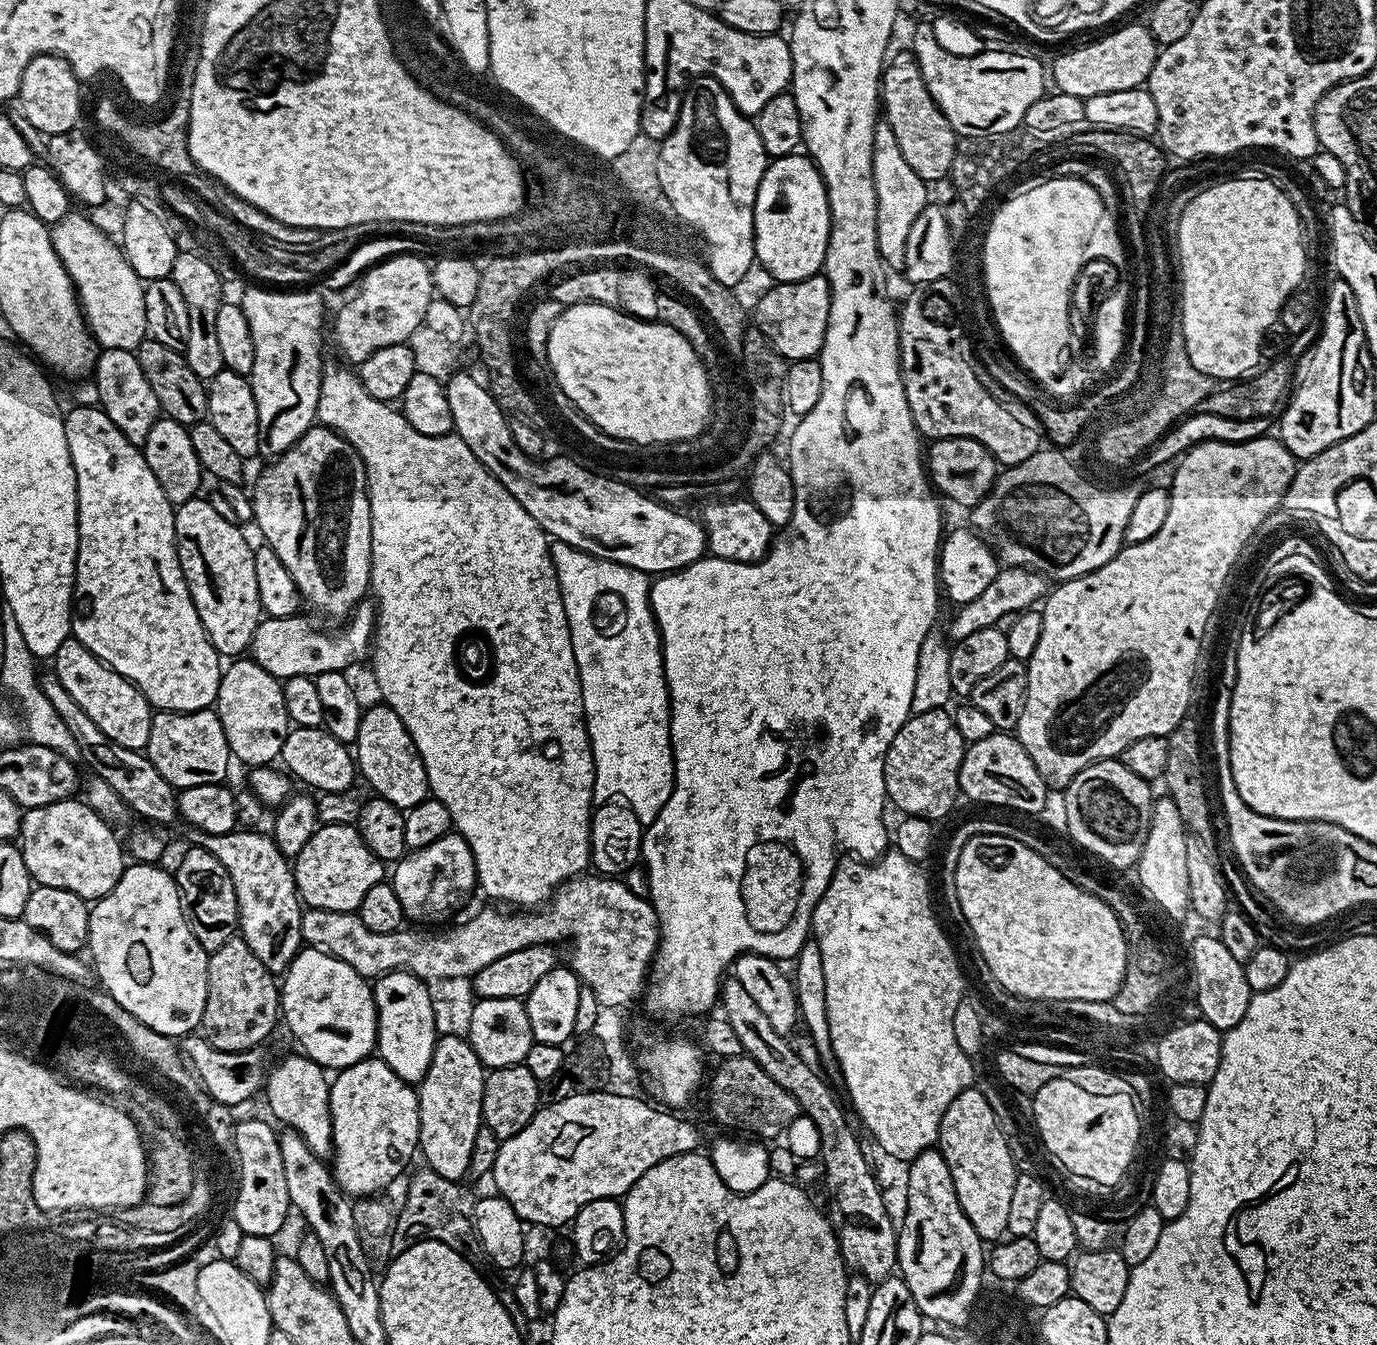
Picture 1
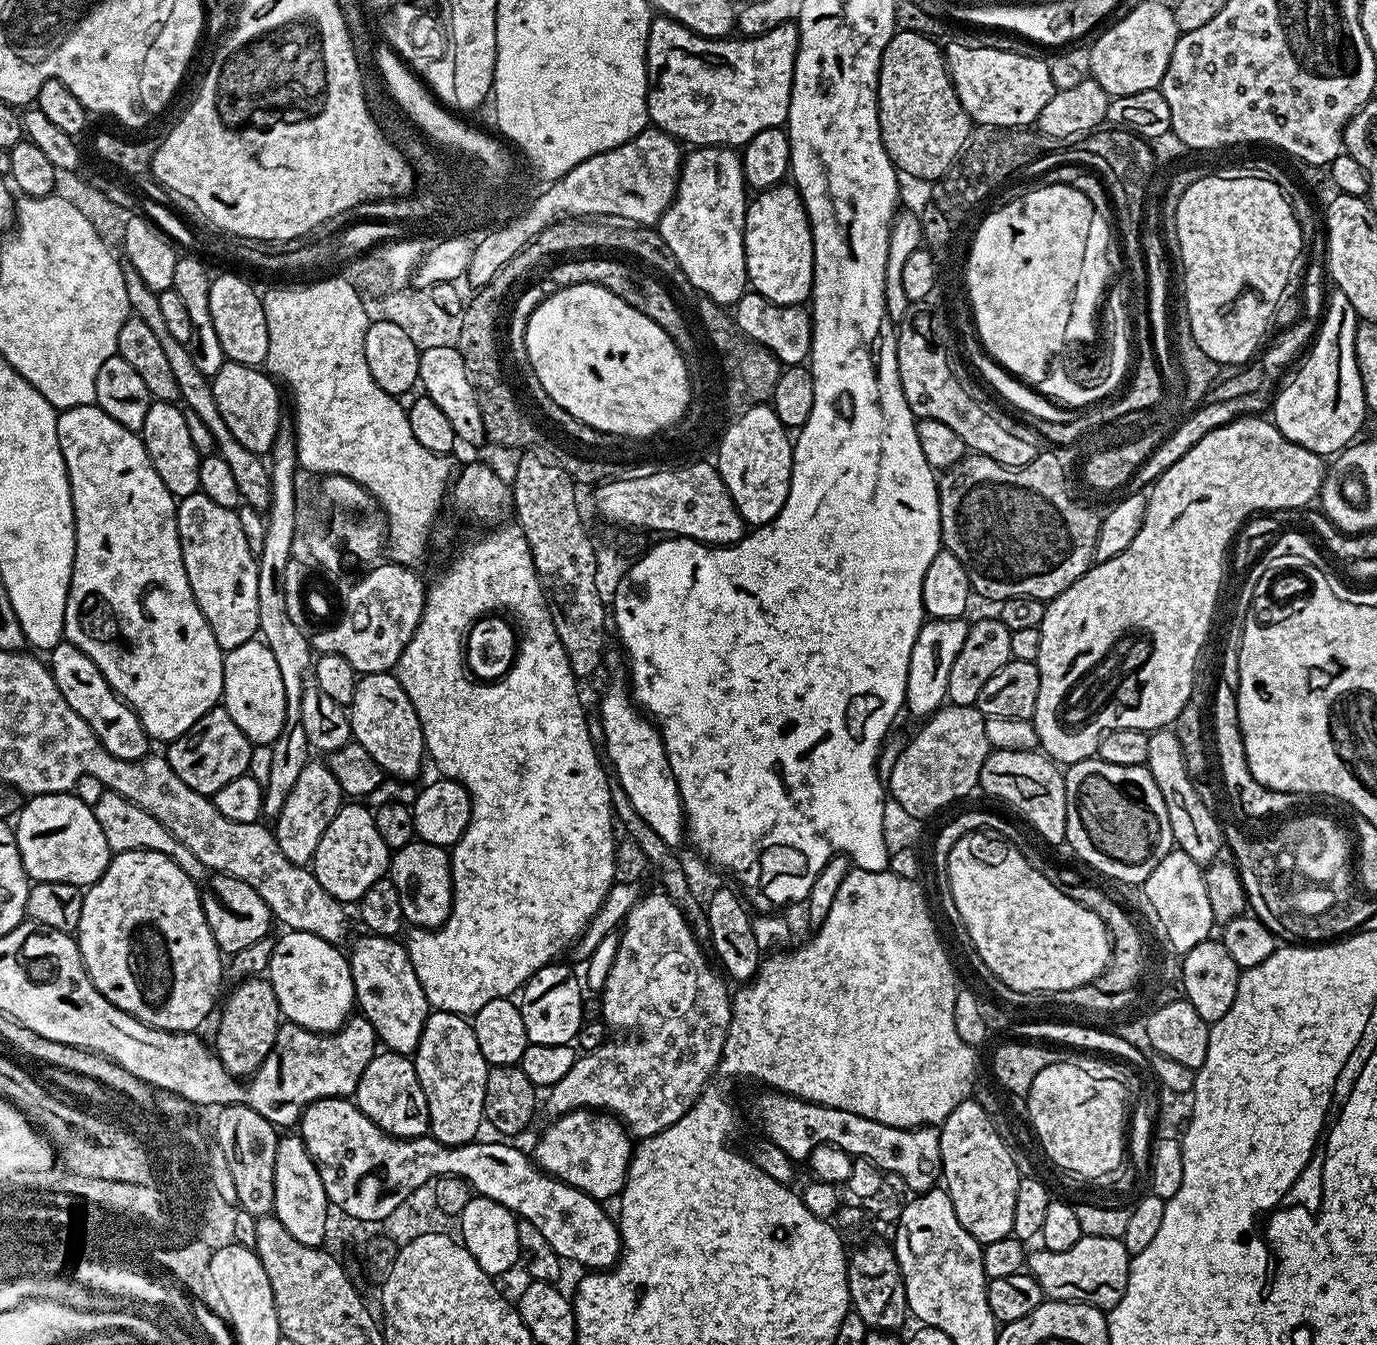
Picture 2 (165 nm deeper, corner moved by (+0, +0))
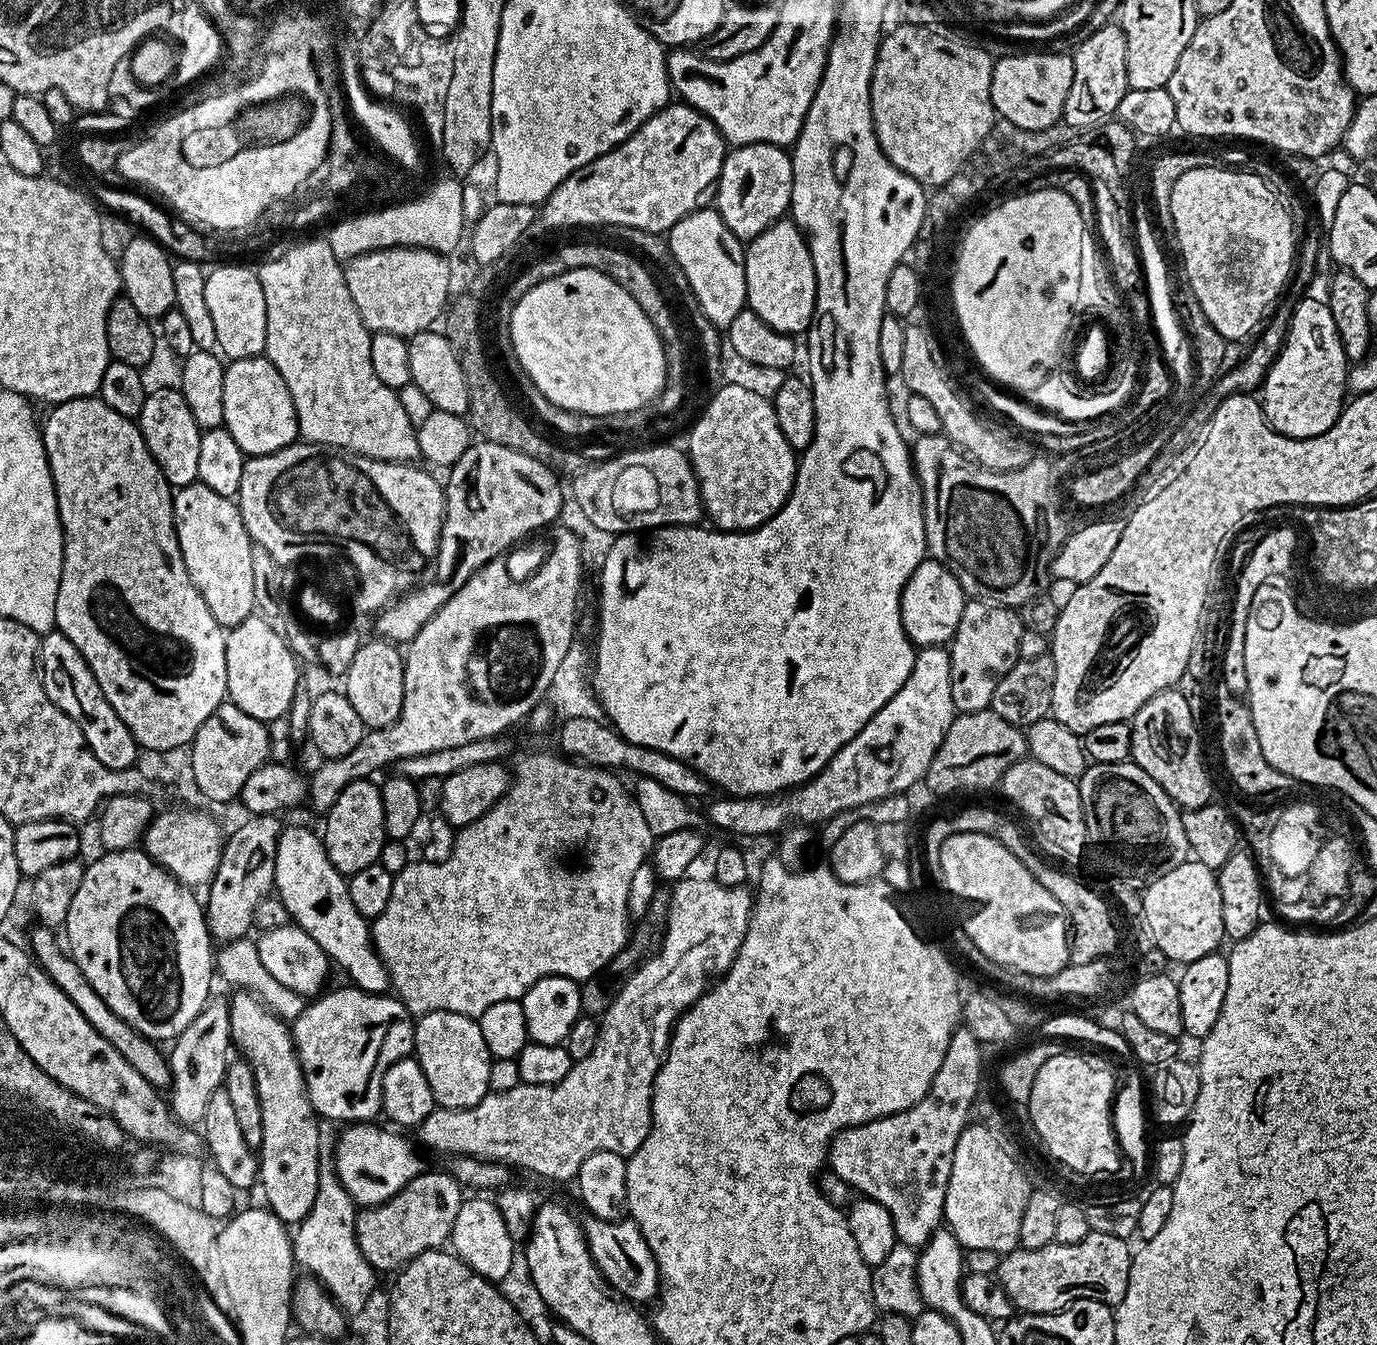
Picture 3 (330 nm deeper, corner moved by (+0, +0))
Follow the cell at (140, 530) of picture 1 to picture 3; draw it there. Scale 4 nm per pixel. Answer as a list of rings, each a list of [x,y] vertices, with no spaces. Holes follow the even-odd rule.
[[[83,396],[77,400],[67,400],[64,404],[55,405],[51,409],[48,421],[43,421],[42,435],[44,449],[48,455],[50,474],[56,491],[60,525],[64,531],[64,561],[56,599],[56,628],[70,642],[74,642],[82,658],[90,666],[102,694],[106,694],[106,702],[114,706],[118,718],[126,722],[130,734],[136,739],[141,749],[149,752],[161,752],[171,748],[182,748],[191,745],[194,734],[218,705],[225,703],[228,695],[226,682],[226,632],[220,623],[210,614],[210,606],[198,594],[194,582],[190,582],[190,574],[186,570],[186,562],[182,558],[182,550],[176,537],[176,523],[172,521],[173,489],[162,474],[156,461],[148,452],[146,442],[142,438],[139,427],[129,417],[118,414],[118,410],[110,410],[104,401],[91,396]]]

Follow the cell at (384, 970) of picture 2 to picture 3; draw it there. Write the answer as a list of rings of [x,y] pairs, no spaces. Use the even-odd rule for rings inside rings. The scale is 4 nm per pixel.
[[[285,827],[280,833],[278,858],[276,859],[276,887],[278,898],[286,906],[289,917],[302,929],[322,950],[330,957],[346,975],[351,983],[363,992],[375,992],[384,994],[389,991],[390,981],[388,968],[381,960],[376,946],[372,941],[372,930],[369,921],[365,920],[358,910],[354,910],[354,902],[350,902],[347,879],[330,862],[330,858],[324,849],[323,839],[316,836],[308,828]]]

